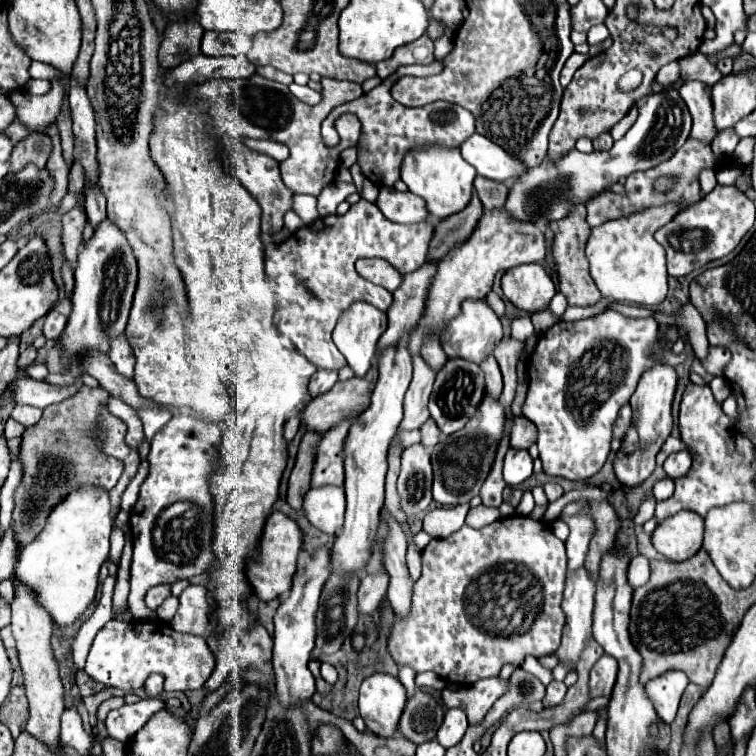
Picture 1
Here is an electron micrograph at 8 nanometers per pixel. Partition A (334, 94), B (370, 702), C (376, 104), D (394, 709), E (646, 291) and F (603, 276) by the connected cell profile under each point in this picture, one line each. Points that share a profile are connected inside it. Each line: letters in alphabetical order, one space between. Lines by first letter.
A
B D
C
E F

